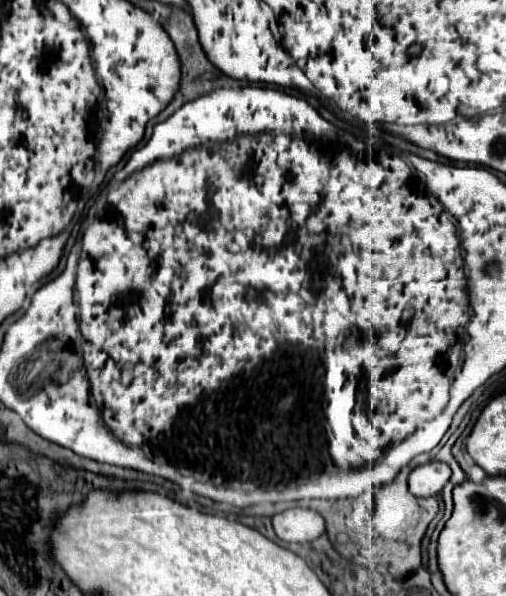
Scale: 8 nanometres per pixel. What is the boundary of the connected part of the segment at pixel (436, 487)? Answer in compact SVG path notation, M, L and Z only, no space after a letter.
M431 460L423 466L417 466L409 474L409 494L415 498L437 496L441 492L441 488L445 486L445 482L449 480L449 476L451 476L449 466L435 462L435 460Z

